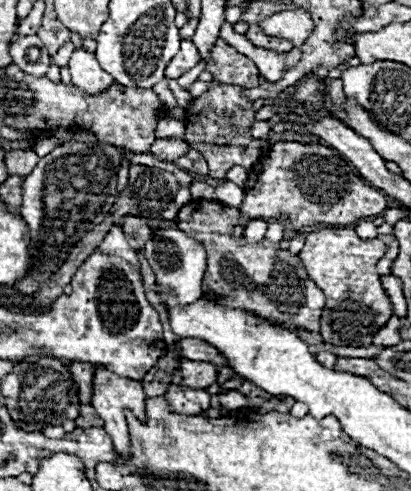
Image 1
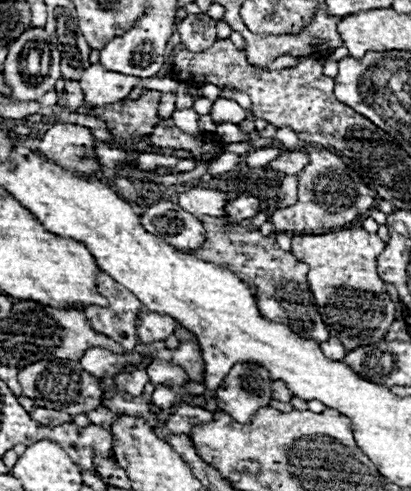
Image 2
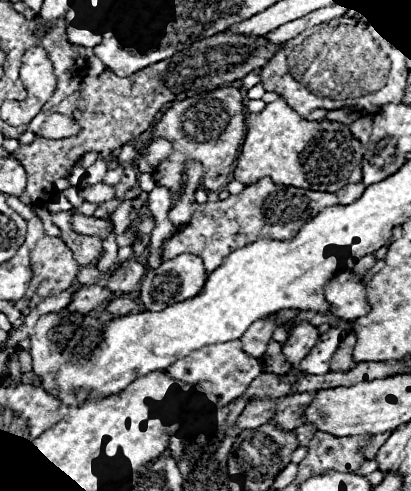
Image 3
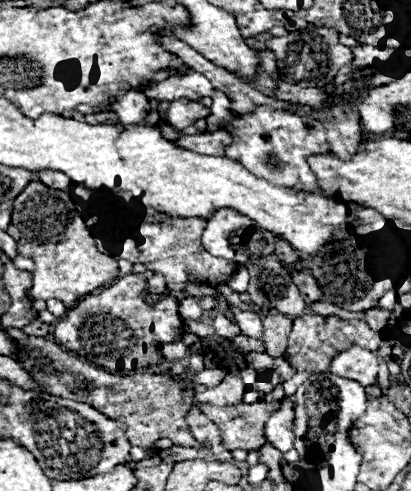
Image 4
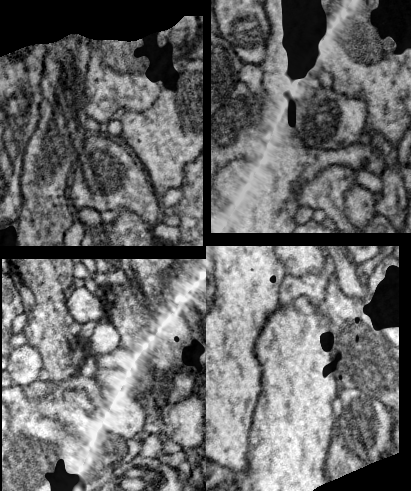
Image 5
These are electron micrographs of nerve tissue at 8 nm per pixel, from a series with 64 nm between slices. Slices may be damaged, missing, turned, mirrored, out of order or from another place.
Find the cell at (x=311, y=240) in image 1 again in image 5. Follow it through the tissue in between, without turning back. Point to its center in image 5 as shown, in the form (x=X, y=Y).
(x=173, y=133)

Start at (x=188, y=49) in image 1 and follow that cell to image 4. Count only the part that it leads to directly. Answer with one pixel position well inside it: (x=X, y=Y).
(x=278, y=431)

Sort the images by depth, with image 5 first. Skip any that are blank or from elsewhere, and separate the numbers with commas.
5, 2, 3, 4, 1

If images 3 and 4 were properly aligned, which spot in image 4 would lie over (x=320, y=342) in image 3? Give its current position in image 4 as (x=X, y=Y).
(x=178, y=94)

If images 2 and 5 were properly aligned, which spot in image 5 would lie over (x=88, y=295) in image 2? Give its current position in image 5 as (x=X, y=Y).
(x=301, y=320)

